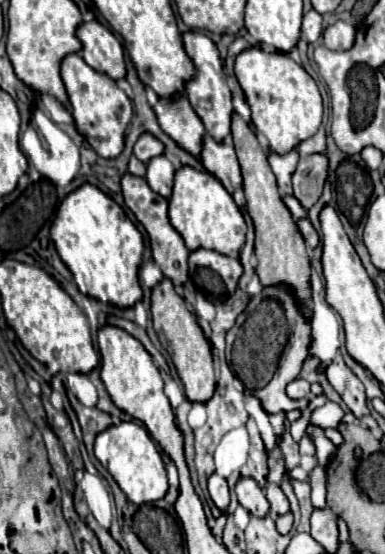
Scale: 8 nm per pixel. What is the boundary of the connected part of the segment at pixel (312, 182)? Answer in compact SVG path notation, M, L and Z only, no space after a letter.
M314 153L310 159L300 159L292 183L294 183L294 197L306 209L310 209L320 199L328 173L330 173L330 159L326 153Z

